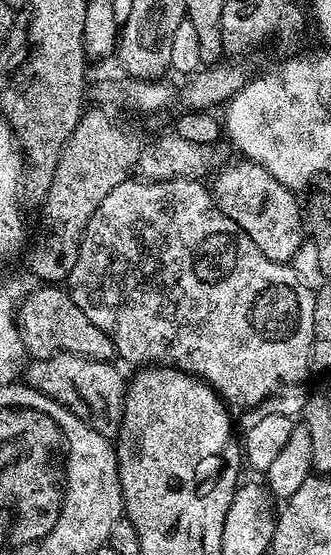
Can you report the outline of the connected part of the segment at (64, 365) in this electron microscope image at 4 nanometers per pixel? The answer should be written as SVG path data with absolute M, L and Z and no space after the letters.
M60 351L30 363L31 366L26 366L25 377L27 373L26 380L32 389L41 391L66 409L71 409L73 415L92 425L103 437L113 439L119 434L119 424L123 418L125 377L114 369L111 361L98 361L77 353Z

